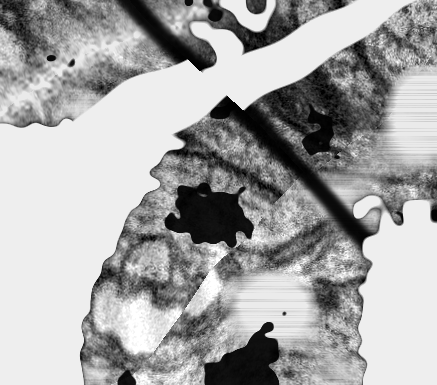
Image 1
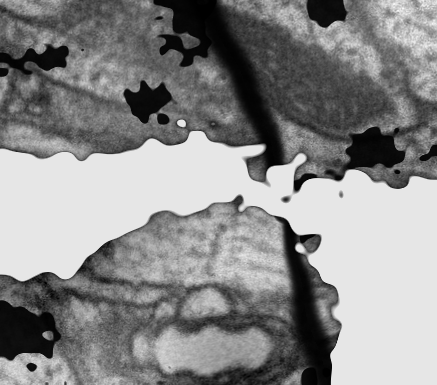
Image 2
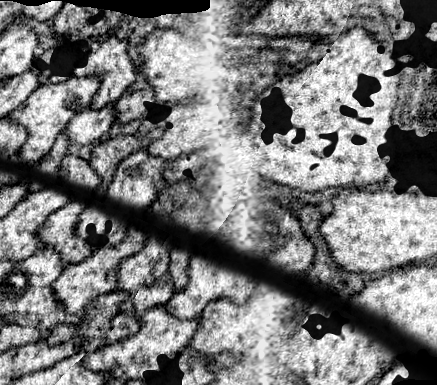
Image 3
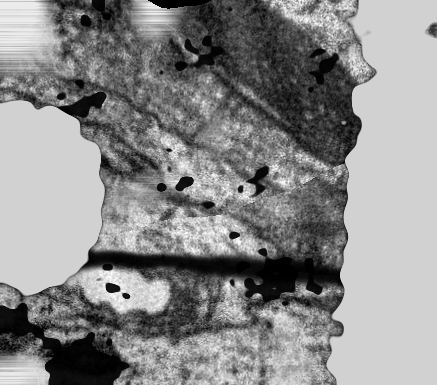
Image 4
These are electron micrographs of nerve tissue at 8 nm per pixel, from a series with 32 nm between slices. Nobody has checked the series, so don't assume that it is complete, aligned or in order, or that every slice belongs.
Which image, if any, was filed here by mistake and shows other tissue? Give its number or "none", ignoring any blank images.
3

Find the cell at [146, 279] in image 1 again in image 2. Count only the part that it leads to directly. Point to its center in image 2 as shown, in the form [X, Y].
[204, 304]

